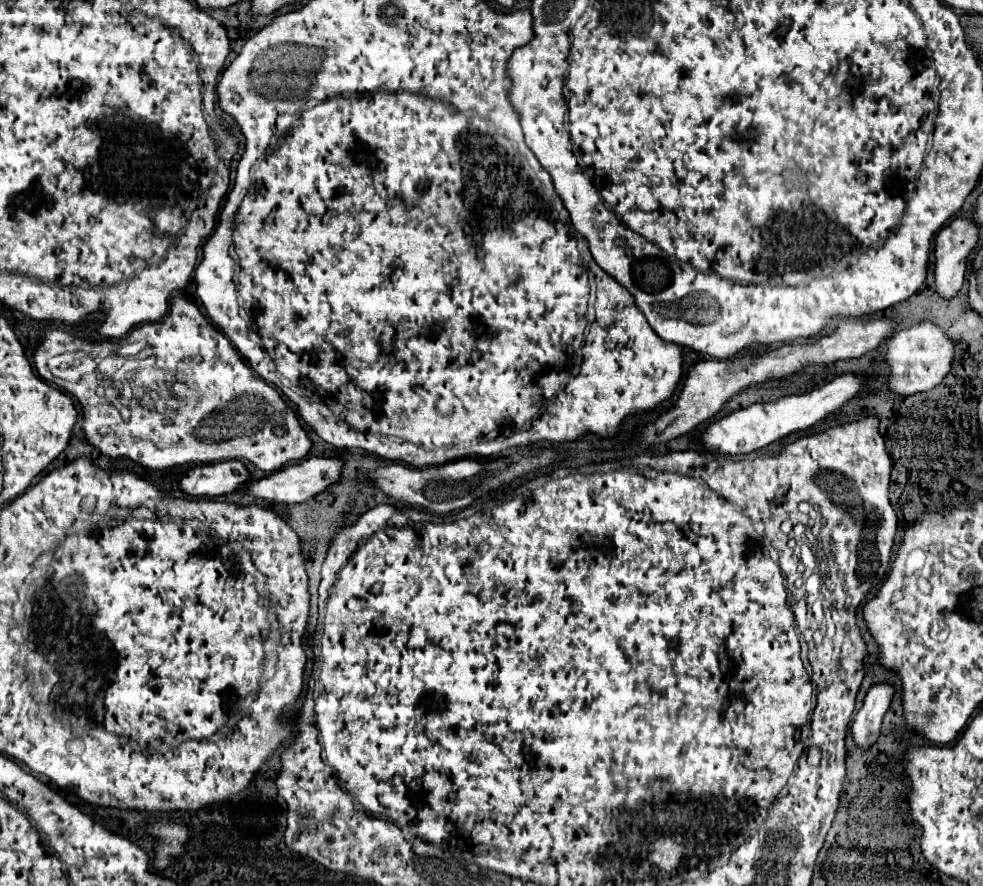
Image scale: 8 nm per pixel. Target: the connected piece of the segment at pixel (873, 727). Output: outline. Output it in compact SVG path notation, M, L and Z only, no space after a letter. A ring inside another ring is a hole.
M876 684L868 690L864 704L860 712L854 716L854 722L850 728L856 750L868 752L876 744L880 736L880 724L886 710L890 708L892 696L894 696L894 688L888 684Z

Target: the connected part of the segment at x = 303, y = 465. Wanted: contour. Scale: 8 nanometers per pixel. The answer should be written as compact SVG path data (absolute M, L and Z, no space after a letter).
M312 456L302 460L296 466L288 466L282 468L278 472L272 472L260 480L252 480L246 484L246 494L252 498L260 498L266 502L274 502L274 504L298 504L304 502L308 498L314 498L316 494L320 494L322 490L326 490L330 484L334 484L340 476L342 470L342 460L340 458L324 458L324 456Z

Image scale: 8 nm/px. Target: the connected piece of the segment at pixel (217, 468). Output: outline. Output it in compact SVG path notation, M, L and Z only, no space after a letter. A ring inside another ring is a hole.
M240 460L196 466L180 480L180 490L188 496L220 496L242 488L248 482L248 470Z

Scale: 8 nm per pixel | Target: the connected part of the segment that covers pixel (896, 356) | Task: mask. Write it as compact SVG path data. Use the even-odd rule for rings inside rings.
M920 322L908 330L894 332L886 344L886 388L890 396L910 396L916 392L926 392L942 382L942 378L950 370L950 362L954 358L954 342L932 322Z

